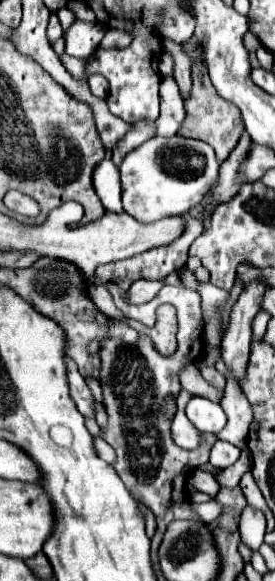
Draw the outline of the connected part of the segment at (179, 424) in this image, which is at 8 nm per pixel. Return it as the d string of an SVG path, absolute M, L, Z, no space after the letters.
M182 390L179 393L176 400L178 410L172 419L172 437L182 449L194 449L202 443L202 433L186 417L185 408L190 399L191 394L187 391Z

